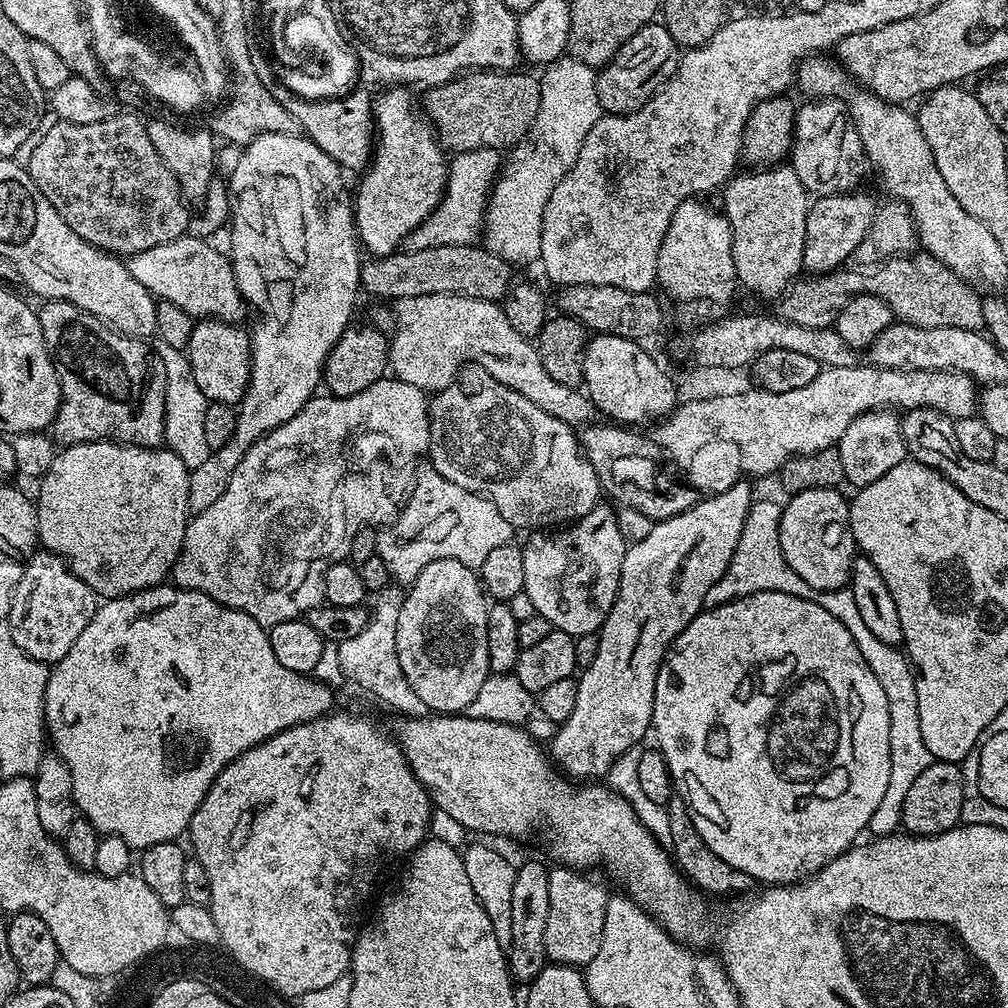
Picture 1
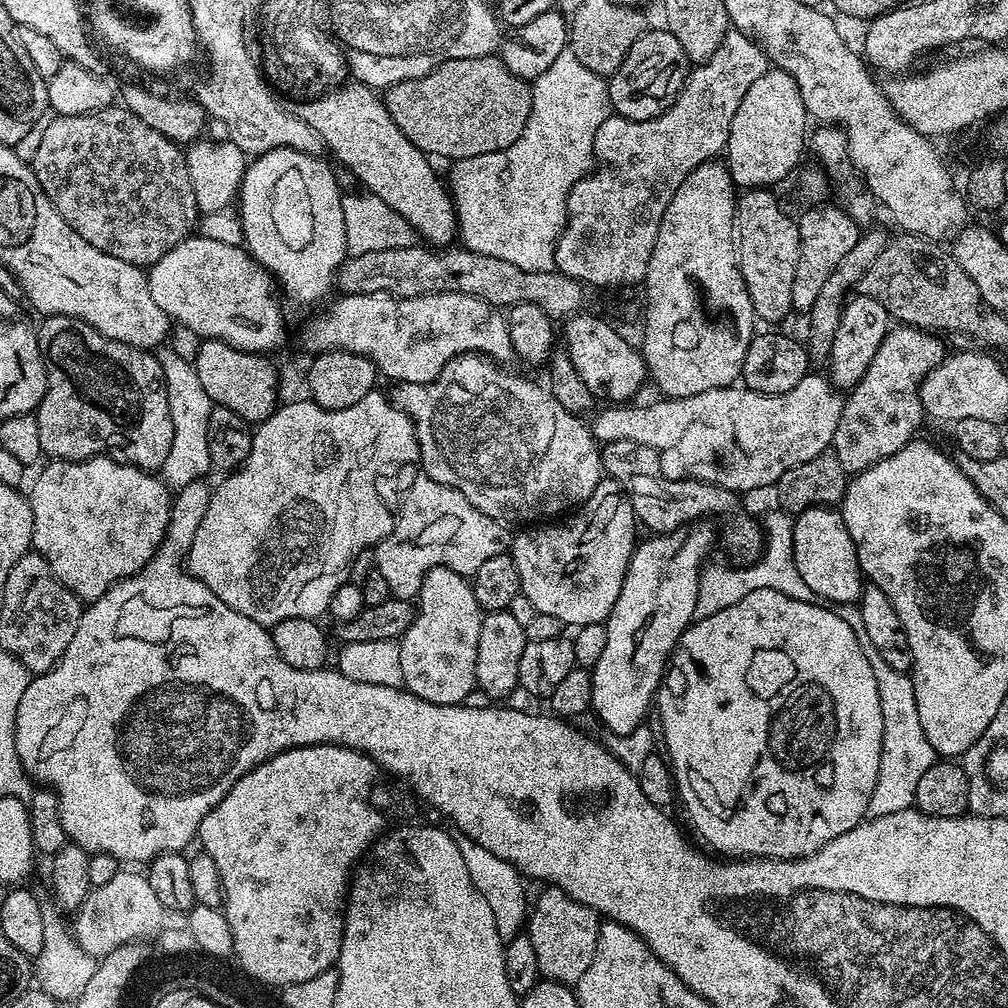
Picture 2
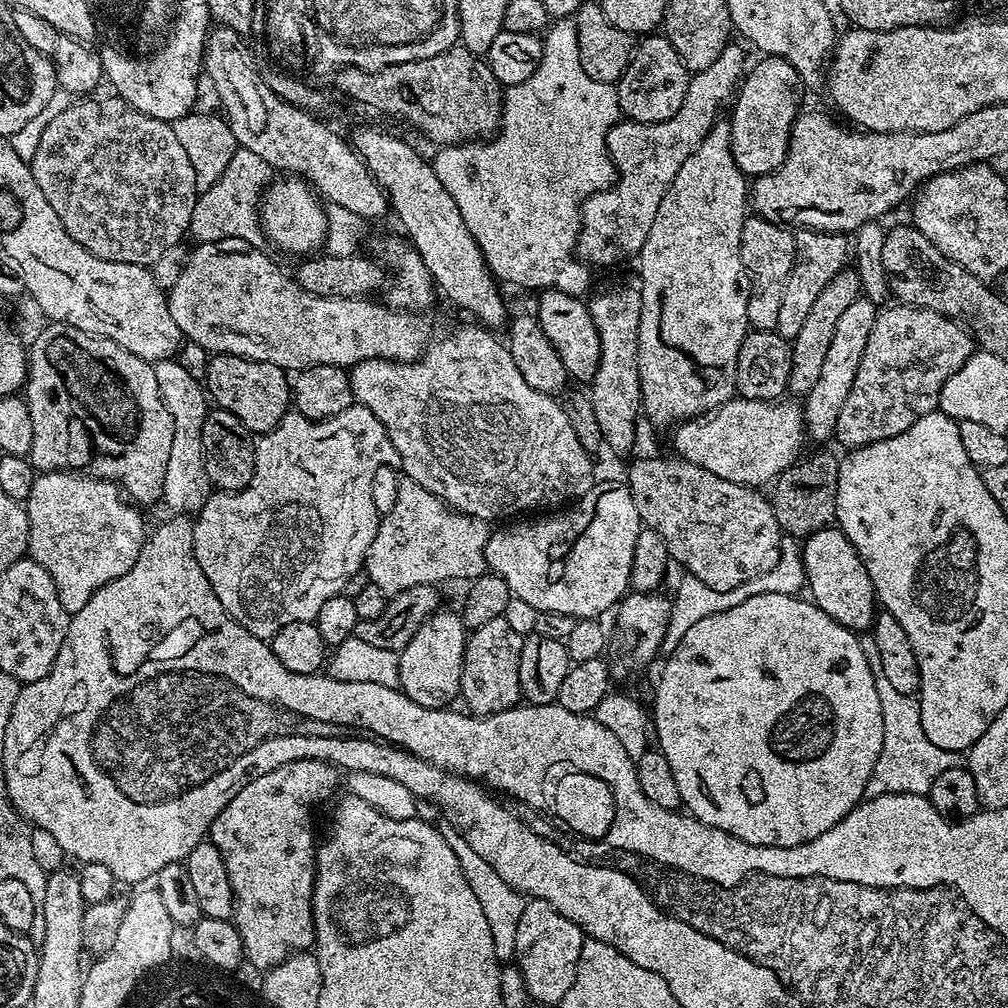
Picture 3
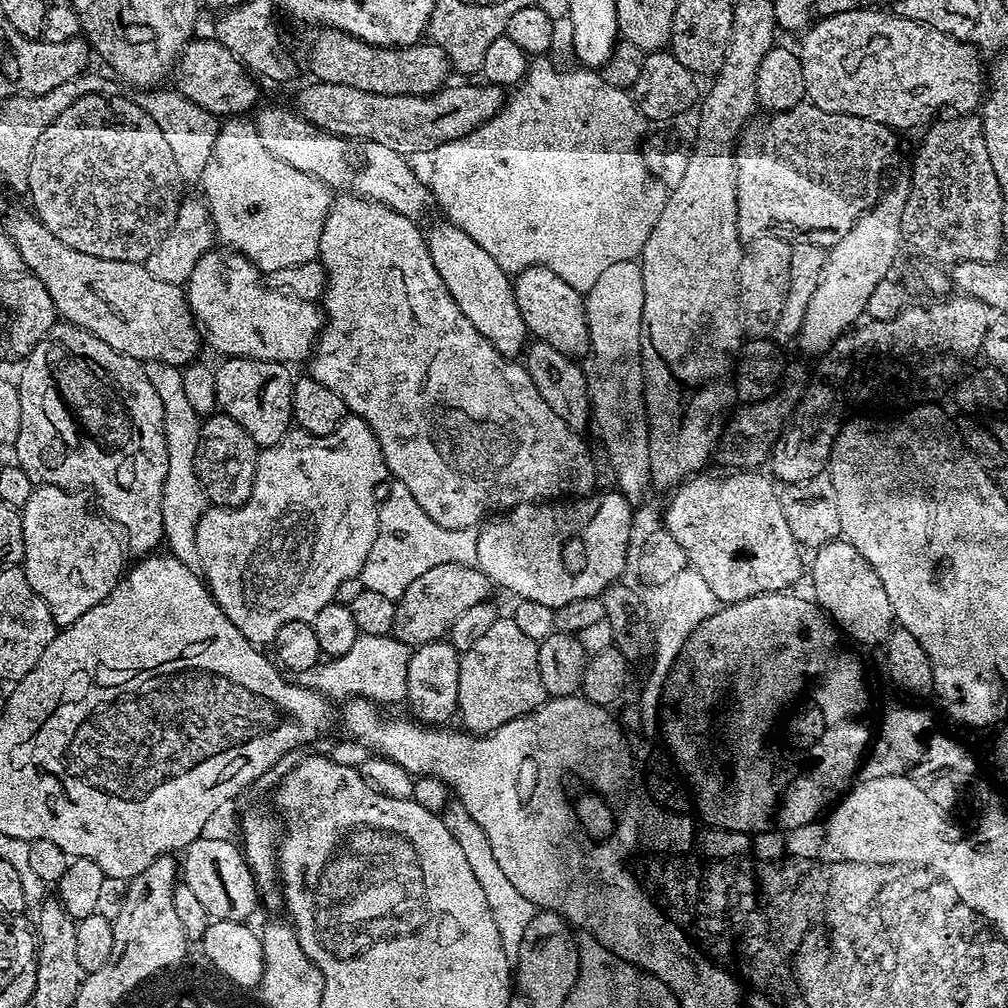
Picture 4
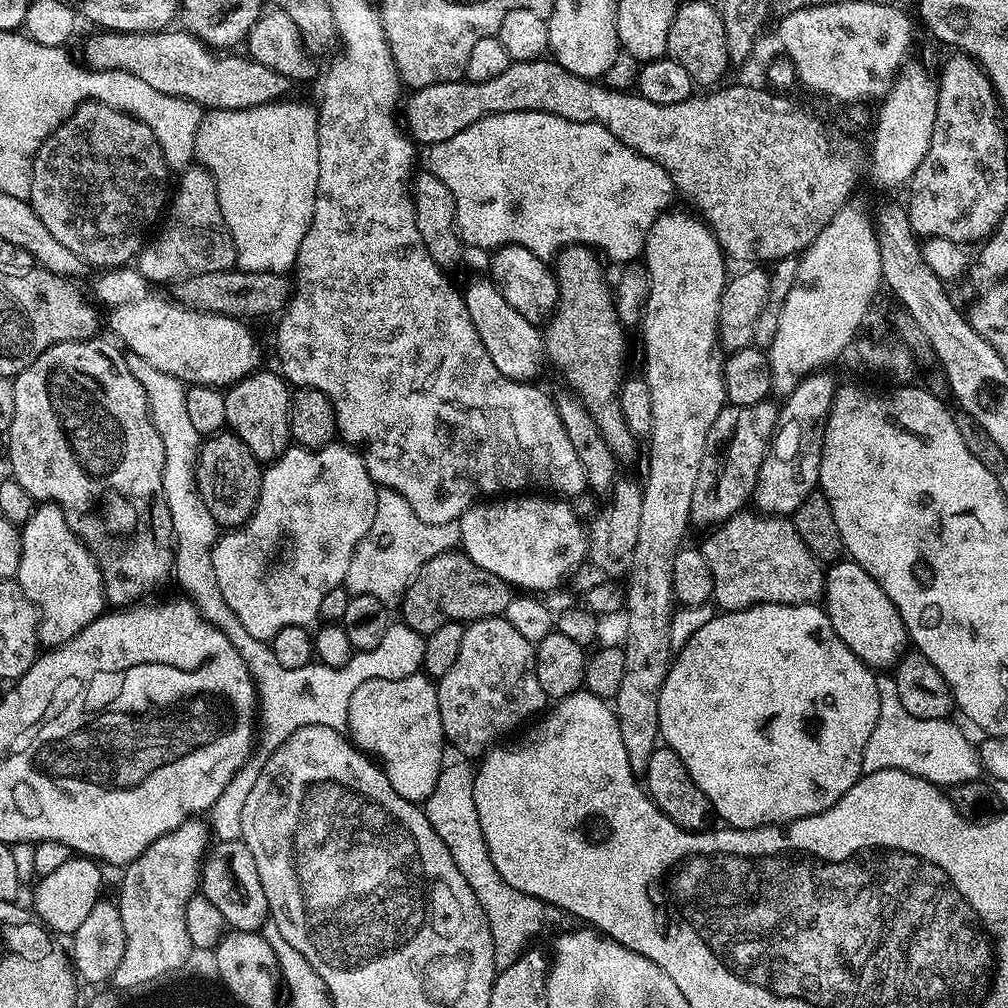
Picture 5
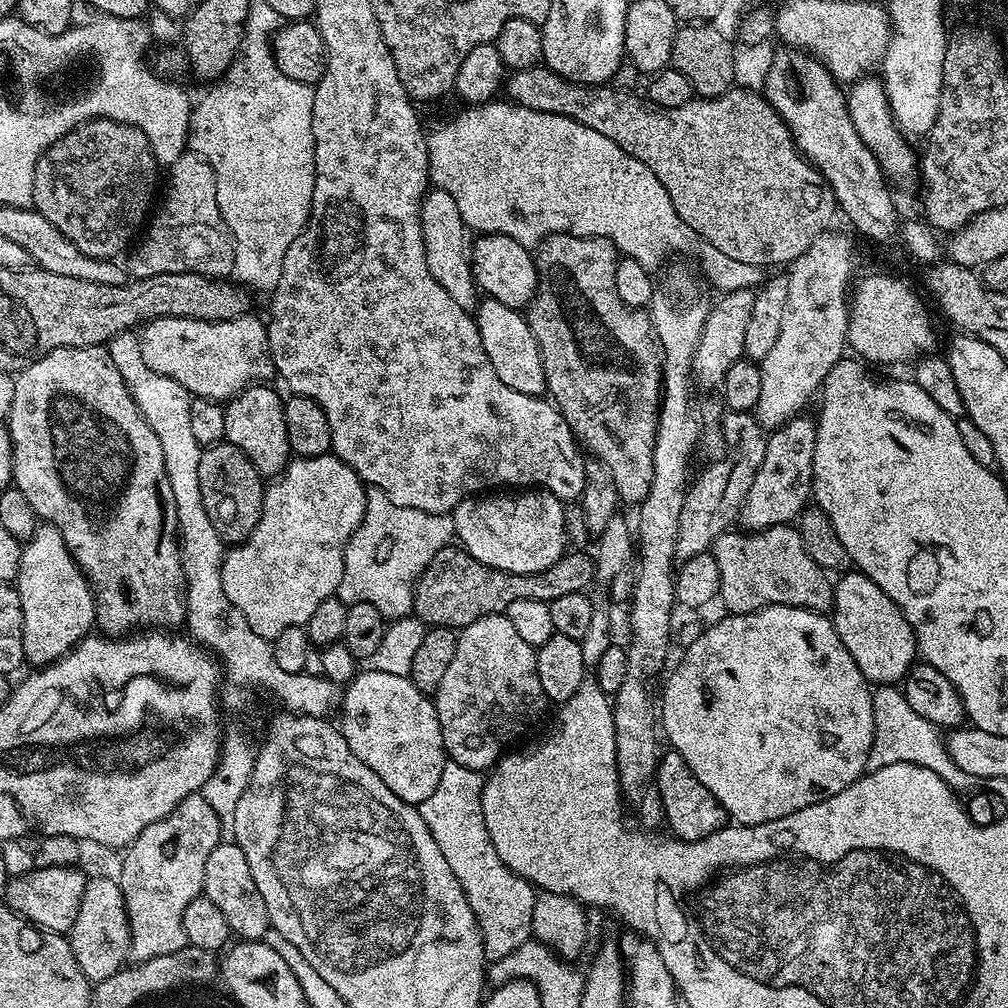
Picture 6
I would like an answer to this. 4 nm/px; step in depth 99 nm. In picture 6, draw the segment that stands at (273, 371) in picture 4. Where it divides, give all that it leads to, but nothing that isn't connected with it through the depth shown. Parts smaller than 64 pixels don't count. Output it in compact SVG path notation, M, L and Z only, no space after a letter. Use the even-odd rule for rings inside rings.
M261 382L244 389L227 401L224 413L226 414L226 434L224 440L238 446L246 458L260 472L261 477L275 478L288 467L293 459L292 447L286 438L286 414L284 400L274 389L268 388L267 383Z

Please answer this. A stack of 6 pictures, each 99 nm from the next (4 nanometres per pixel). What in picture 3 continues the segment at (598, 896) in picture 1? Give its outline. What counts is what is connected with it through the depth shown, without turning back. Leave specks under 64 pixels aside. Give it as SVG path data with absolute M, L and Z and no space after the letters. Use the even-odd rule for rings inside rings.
M529 899L522 910L522 918L518 918L518 938L516 939L516 951L514 953L514 964L520 968L525 978L526 990L529 991L531 999L537 1004L559 1005L560 1000L566 997L566 992L573 986L576 976L576 965L586 937L584 931L566 914L558 914L554 906L545 900Z

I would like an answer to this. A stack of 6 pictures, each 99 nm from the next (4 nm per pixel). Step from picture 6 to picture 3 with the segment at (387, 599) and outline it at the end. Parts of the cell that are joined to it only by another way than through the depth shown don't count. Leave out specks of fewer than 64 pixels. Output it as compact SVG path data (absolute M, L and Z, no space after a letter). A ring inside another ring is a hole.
M400 478L396 484L396 497L392 500L392 509L383 513L378 534L374 542L370 542L363 569L369 572L371 584L378 586L378 590L382 590L389 598L398 595L402 590L410 590L410 586L440 586L443 585L443 580L471 582L485 575L488 568L484 551L489 535L489 521L462 514L448 507L434 494L430 494L426 486L418 486L418 482Z

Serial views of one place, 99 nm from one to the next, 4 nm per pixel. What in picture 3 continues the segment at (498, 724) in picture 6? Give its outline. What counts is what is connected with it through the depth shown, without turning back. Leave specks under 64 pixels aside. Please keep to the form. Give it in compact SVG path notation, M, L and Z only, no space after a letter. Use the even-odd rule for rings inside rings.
M503 616L486 622L486 626L471 629L464 651L460 696L468 703L467 711L478 716L492 716L502 710L510 710L521 703L520 659L525 637L518 634Z

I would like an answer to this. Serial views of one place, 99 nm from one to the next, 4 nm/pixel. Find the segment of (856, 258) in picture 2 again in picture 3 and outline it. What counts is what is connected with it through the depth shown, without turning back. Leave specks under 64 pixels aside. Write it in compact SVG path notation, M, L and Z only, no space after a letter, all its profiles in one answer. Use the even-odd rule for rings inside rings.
M852 266L844 267L832 279L830 286L826 286L826 290L822 290L822 294L818 294L818 299L810 309L810 315L802 325L802 330L798 330L798 334L790 341L792 345L792 369L790 370L788 392L793 397L803 398L810 394L810 390L814 390L818 377L822 375L822 365L826 359L830 342L834 338L834 326L838 326L838 317L842 315L842 310L846 310L846 306L850 306L850 302L861 299L861 296L859 274Z

